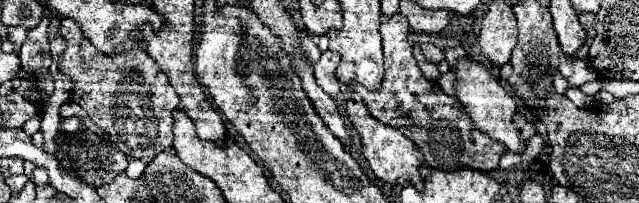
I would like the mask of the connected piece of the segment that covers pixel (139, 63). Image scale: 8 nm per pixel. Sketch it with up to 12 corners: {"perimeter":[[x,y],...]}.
{"perimeter":[[140,43],[62,55],[78,103],[128,159],[174,141],[180,97]]}

